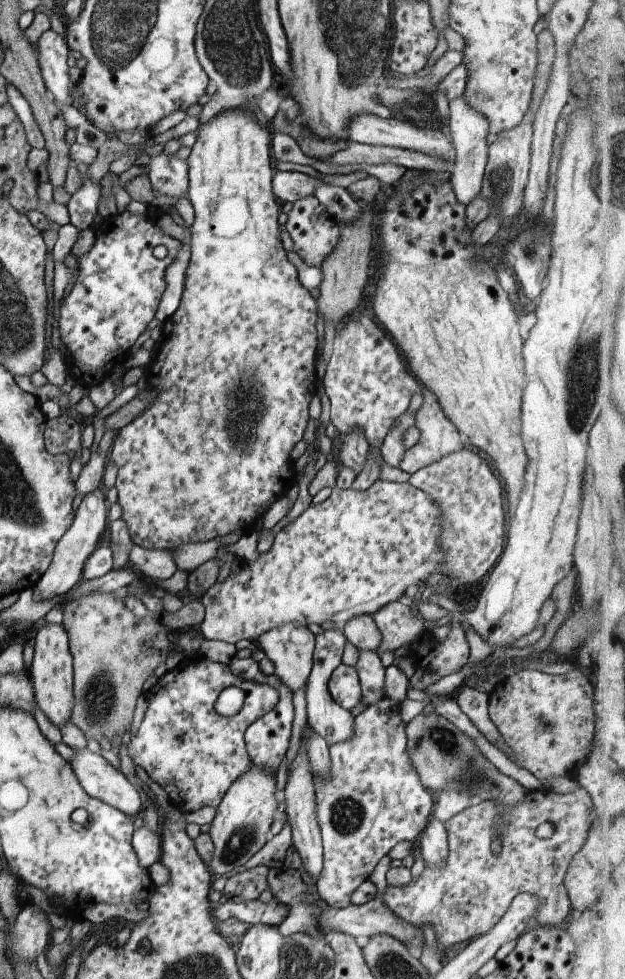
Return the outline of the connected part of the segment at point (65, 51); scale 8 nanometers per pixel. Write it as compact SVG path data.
M50 29L40 36L36 46L39 48L38 62L47 90L60 105L71 104L71 91L75 83L69 76L68 56L71 50L66 40Z

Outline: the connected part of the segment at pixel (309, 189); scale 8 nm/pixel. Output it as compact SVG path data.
M274 171L272 189L274 195L282 201L296 203L302 198L314 195L318 183L325 183L323 180L316 180L300 172Z

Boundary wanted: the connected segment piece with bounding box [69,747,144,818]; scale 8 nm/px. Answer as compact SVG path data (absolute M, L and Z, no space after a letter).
M87 747L82 748L82 750L76 750L74 752L74 758L72 758L69 764L73 769L80 787L91 798L100 800L130 817L135 818L137 815L142 814L144 807L141 804L134 780L128 775L125 775L125 773L113 768L112 764L107 762L102 755L98 756L98 754L94 754Z

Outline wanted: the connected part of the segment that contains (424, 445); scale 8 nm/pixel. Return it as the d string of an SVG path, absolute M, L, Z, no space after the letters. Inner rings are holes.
M422 386L420 394L424 397L423 404L416 412L416 428L420 430L420 438L415 446L410 450L406 450L401 464L398 468L405 473L414 475L419 470L438 462L438 459L446 458L446 455L454 454L462 450L466 442L460 438L458 428L446 418L446 414L442 410L436 395L428 388Z

